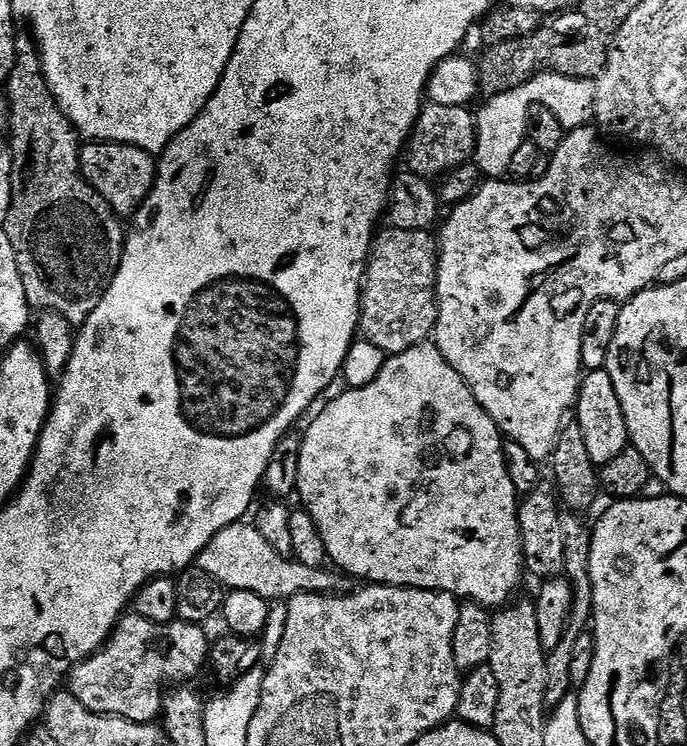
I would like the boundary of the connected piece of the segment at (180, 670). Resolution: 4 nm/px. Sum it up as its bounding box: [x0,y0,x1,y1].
[66,614,210,724]

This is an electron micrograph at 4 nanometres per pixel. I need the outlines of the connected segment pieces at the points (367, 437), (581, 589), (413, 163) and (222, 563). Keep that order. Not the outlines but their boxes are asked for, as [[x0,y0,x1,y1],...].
[[298,342,526,610],[546,514,592,709],[406,102,476,178],[198,522,350,602]]

